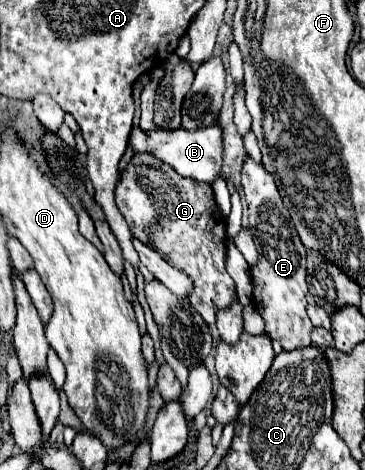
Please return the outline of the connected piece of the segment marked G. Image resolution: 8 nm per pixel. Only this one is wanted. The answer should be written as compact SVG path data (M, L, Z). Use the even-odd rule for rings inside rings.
M137 152L119 176L115 204L135 238L151 246L151 250L193 280L193 290L187 300L201 318L213 326L217 312L237 302L237 290L233 278L225 270L227 230L211 184L183 178L171 166L159 162L159 158Z

